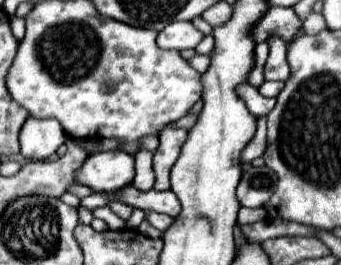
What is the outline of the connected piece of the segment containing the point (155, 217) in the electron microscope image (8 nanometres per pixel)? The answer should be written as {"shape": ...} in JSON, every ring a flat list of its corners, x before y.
{"shape":[[145,212,145,218,147,218,147,222,149,222,151,226,155,226,155,228,161,230,161,232,165,232,165,230,171,226,171,222,173,222,171,216,159,214,159,212]]}

